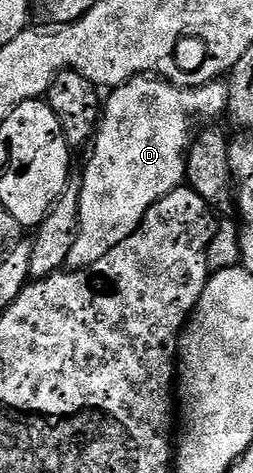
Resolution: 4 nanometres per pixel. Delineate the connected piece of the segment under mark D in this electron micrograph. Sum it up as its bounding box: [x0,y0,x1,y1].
[68,77,228,269]

